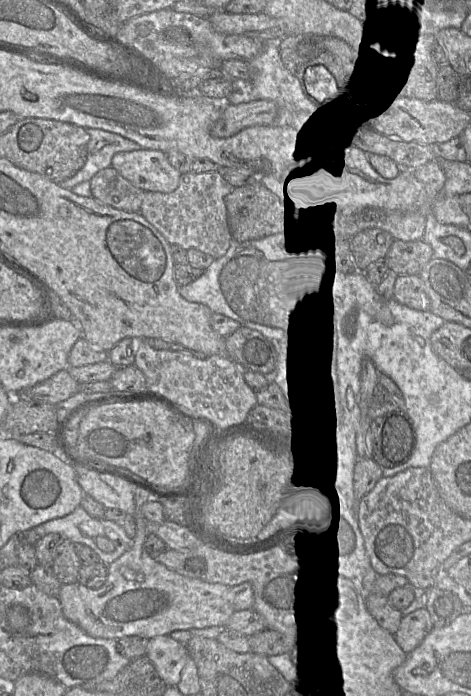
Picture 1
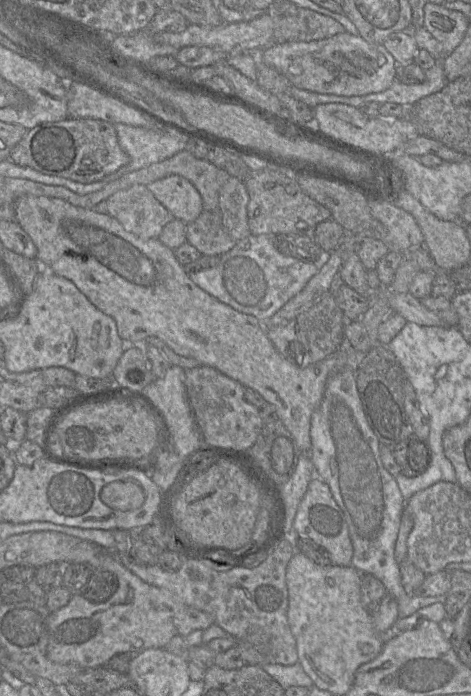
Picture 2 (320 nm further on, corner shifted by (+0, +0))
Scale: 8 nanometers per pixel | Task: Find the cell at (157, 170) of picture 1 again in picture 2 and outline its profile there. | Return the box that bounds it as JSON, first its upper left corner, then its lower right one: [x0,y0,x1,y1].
[148,174,202,224]

